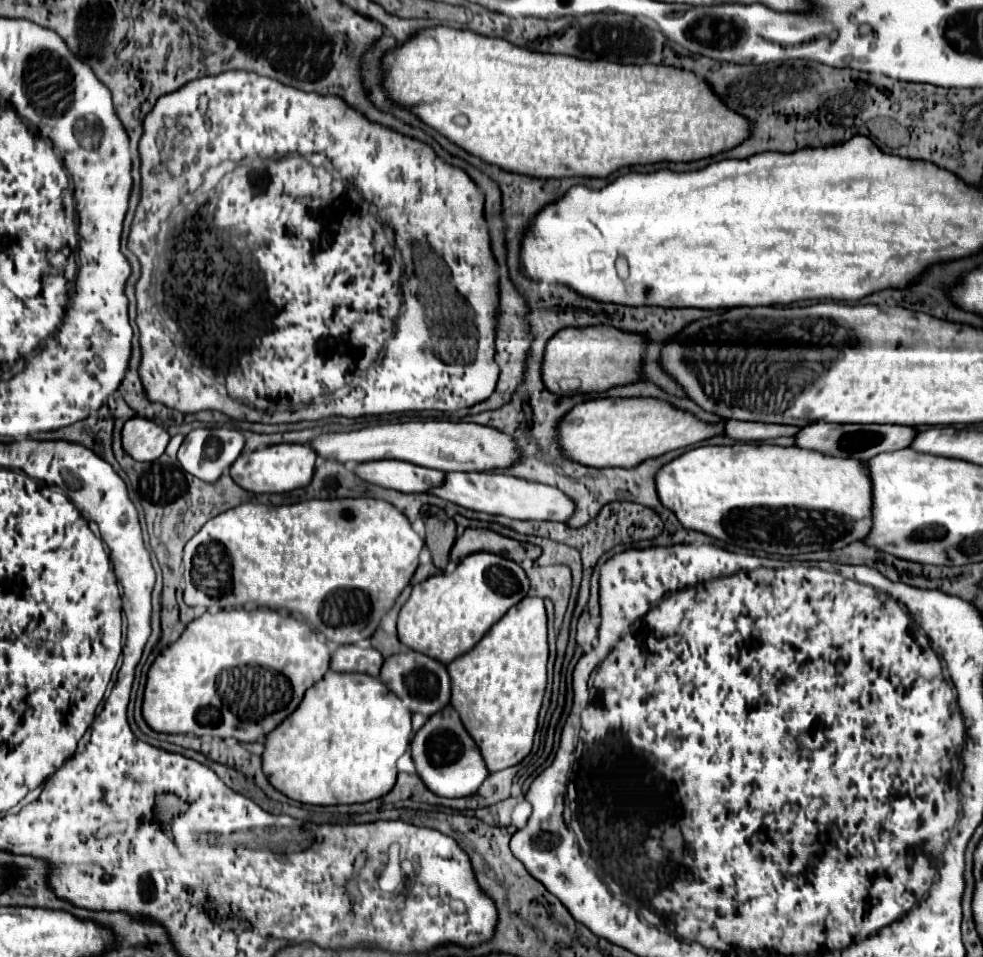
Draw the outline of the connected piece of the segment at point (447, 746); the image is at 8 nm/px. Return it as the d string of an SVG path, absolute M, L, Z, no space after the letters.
M452 705L444 707L444 711L432 715L426 725L412 737L410 753L416 765L416 773L424 781L424 785L440 797L468 797L476 793L476 787L488 779L490 771L484 763L484 757L470 733L462 725L458 711Z

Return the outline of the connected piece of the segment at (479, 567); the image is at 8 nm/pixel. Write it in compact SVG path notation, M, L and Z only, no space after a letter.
M488 551L472 553L472 555L464 557L452 573L432 575L424 583L420 583L412 589L410 599L404 603L404 607L400 609L400 615L398 615L398 639L402 641L402 645L448 665L456 657L470 651L490 631L490 627L498 619L504 617L504 613L510 607L514 607L528 595L528 591L530 591L528 575L516 561L504 559L500 555L492 555Z

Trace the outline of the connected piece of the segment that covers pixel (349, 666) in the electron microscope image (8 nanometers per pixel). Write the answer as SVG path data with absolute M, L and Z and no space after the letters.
M340 645L332 653L332 671L352 671L366 675L380 675L380 667L384 657L374 647L358 647L358 645Z

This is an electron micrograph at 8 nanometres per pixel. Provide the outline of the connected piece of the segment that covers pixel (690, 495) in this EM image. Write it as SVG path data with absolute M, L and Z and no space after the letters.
M736 443L732 447L718 447L718 445L696 447L692 451L682 453L680 457L672 459L670 463L666 463L658 469L658 473L656 473L656 493L658 493L660 503L678 517L678 521L682 523L684 529L706 533L706 535L710 535L714 539L720 539L724 543L730 543L738 549L766 551L766 553L778 553L778 555L788 555L788 557L796 557L800 553L810 553L810 551L822 551L822 549L842 549L848 543L860 541L868 533L868 527L872 525L870 477L868 477L868 471L864 471L864 463L856 461L856 459L834 459L834 457L822 455L818 451L808 451L808 449L800 449L800 447L750 445L750 443Z

